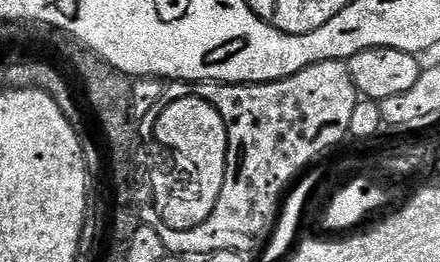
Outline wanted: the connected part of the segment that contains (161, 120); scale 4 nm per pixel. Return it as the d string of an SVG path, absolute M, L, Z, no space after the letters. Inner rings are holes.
M177 97L175 101L166 103L156 115L154 141L161 146L169 142L169 146L177 149L181 158L185 158L185 166L197 174L193 182L201 186L197 194L158 194L153 202L185 202L185 206L168 206L160 213L160 221L169 221L170 227L185 226L185 229L198 227L211 214L215 201L223 188L223 176L228 170L229 133L226 122L209 101L201 97Z

